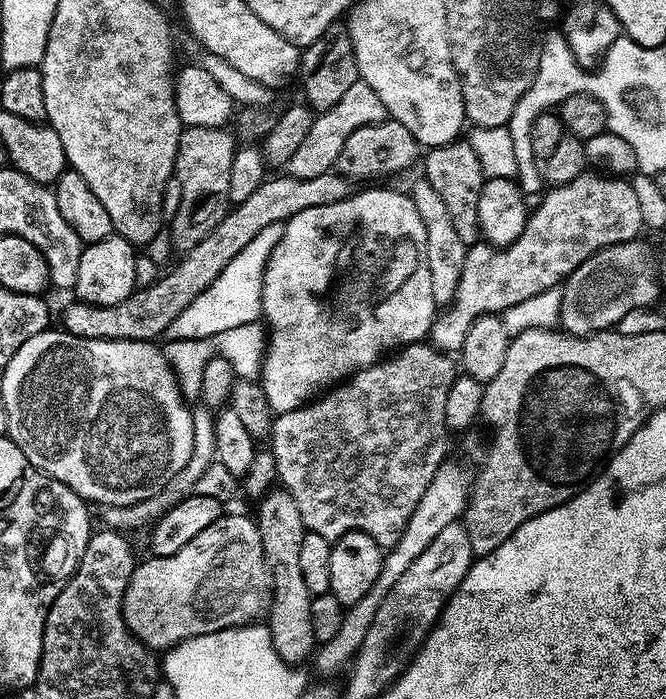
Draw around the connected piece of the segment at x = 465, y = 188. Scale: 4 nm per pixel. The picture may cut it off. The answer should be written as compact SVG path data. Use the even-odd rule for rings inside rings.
M457 138L451 144L443 144L433 148L423 157L423 164L423 179L428 180L430 186L434 186L434 190L438 190L438 194L442 194L442 202L450 213L450 218L454 222L454 231L458 233L458 238L462 238L462 242L466 246L477 243L481 239L480 223L478 222L478 197L482 195L482 186L486 177L478 162L478 154L474 154L471 143L467 139Z

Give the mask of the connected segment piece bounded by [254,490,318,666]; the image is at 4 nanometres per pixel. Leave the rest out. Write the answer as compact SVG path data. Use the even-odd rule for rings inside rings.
M273 490L259 501L257 512L254 512L256 525L260 527L262 534L262 546L266 554L266 562L268 569L272 575L272 603L270 611L266 616L266 623L270 634L272 635L272 645L278 655L290 665L303 665L303 660L313 655L314 649L318 642L314 638L314 626L310 622L310 606L312 605L313 594L310 590L306 590L306 581L302 578L301 565L298 562L298 554L302 547L302 538L305 534L304 523L302 522L302 514L298 510L298 502L294 502L294 498L289 492L283 490Z

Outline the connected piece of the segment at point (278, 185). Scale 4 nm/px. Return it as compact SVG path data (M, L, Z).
M333 170L326 174L318 174L318 178L294 178L287 174L276 174L273 178L265 178L262 186L246 198L246 202L229 207L228 212L188 252L179 257L180 261L165 274L161 280L153 284L137 287L122 302L114 302L114 306L98 306L83 302L72 302L72 305L61 314L63 331L82 338L102 338L103 340L150 340L159 341L163 337L166 326L178 318L178 314L189 311L199 301L202 290L226 270L226 265L238 255L238 250L245 248L265 226L284 224L294 214L302 214L302 210L314 210L314 206L330 206L334 202L342 202L354 191L353 181L347 176Z

